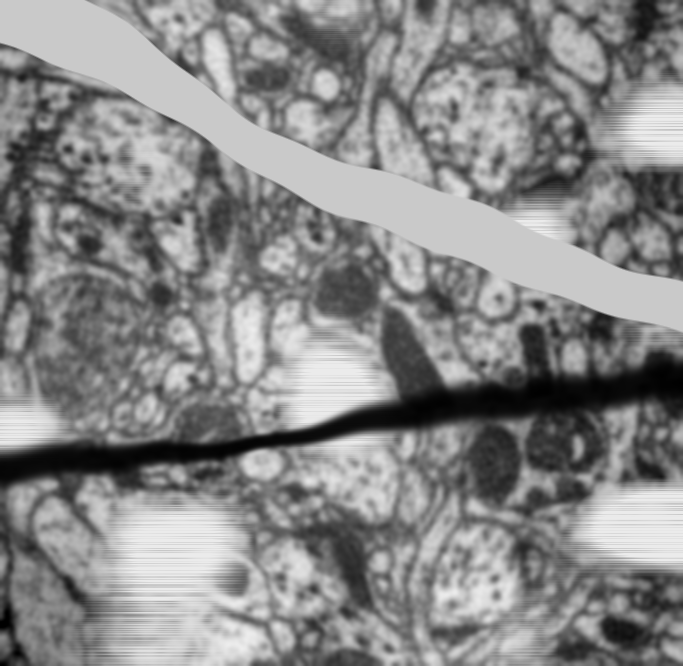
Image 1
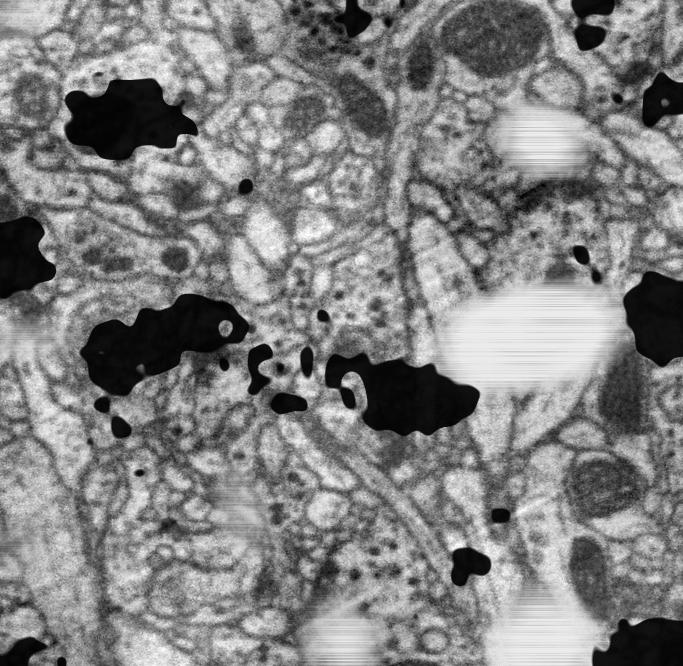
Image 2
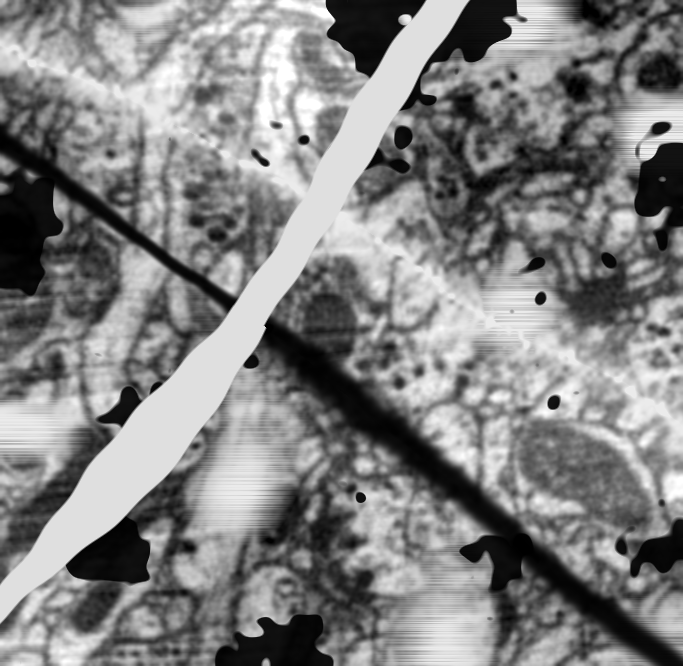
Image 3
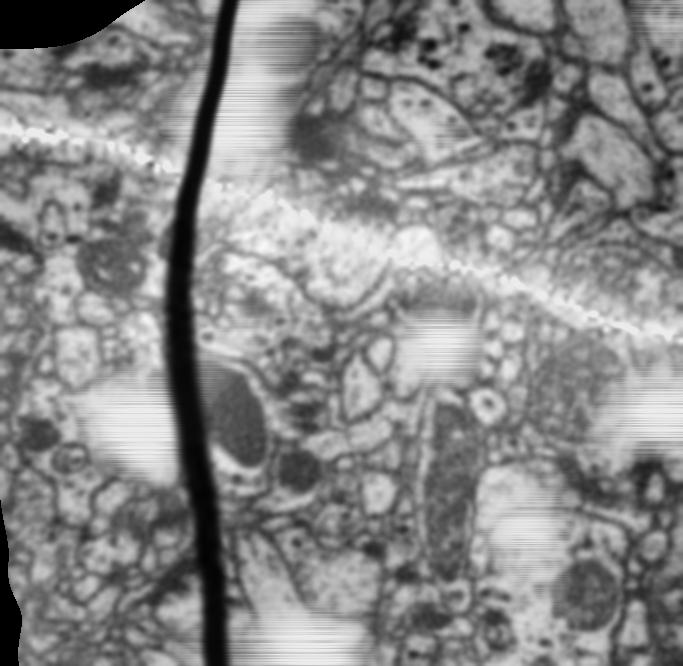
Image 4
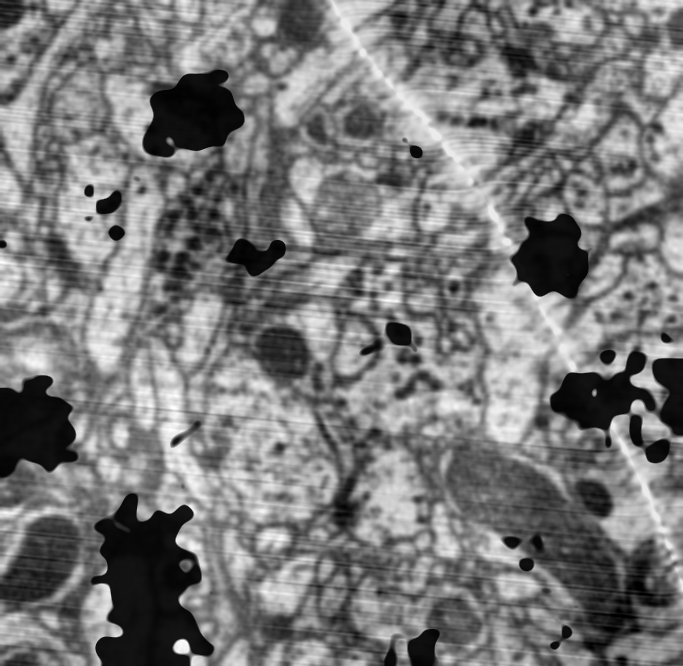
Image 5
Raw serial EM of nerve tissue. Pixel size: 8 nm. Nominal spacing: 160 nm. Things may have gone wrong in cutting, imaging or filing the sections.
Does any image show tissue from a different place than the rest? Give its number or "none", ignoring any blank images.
none

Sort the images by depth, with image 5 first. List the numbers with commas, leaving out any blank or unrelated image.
5, 3, 2, 1, 4

